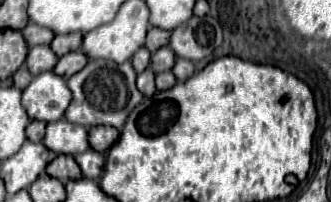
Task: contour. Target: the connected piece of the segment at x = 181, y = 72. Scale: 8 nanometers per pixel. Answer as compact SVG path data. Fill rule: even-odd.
M177 58L175 66L173 66L173 74L177 76L179 82L185 82L193 74L193 70L195 70L193 62L191 60L185 60L185 58Z

